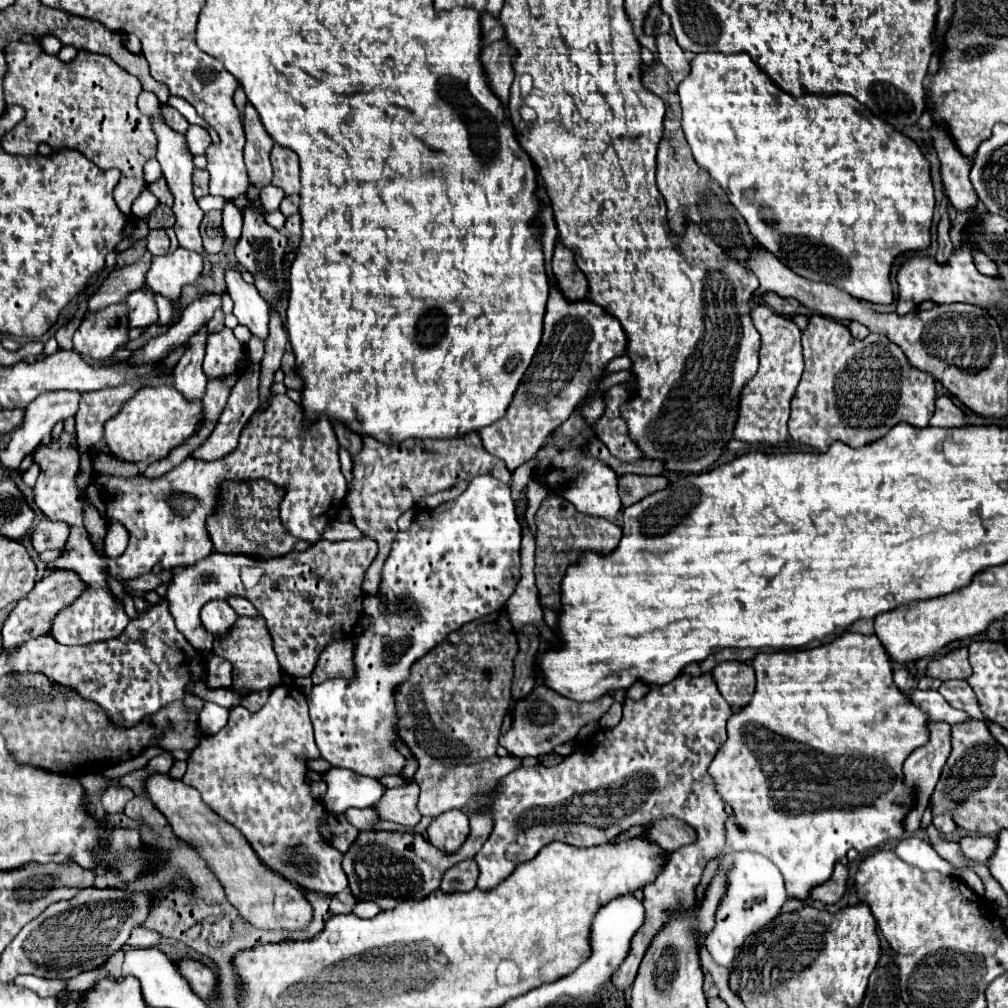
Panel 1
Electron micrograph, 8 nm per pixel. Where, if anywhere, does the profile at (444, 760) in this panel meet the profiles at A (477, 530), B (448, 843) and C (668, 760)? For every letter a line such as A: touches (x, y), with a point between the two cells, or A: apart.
A: touches (423, 656)
B: touches (448, 810)
C: touches (505, 776)

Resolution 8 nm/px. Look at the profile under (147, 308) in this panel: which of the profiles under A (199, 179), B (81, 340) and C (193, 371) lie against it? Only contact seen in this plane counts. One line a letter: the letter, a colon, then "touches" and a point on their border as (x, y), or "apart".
A: apart
B: touches (127, 314)
C: apart

